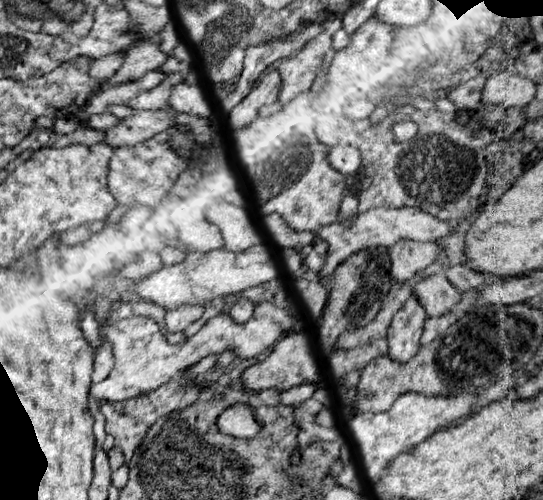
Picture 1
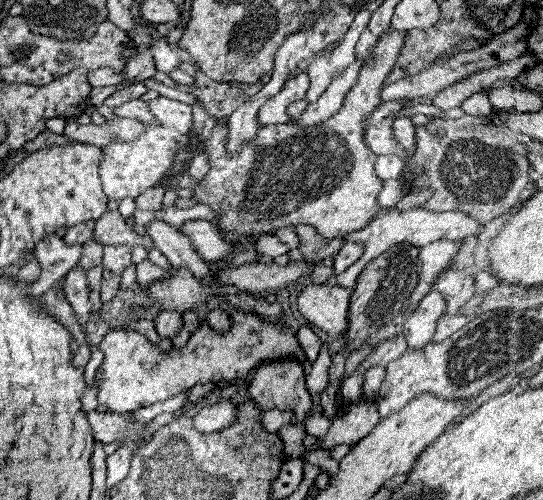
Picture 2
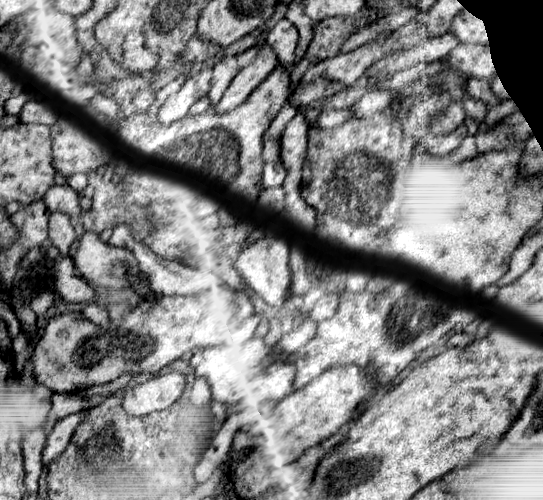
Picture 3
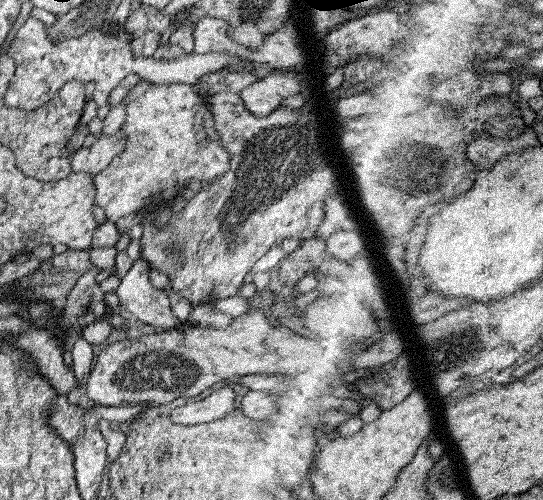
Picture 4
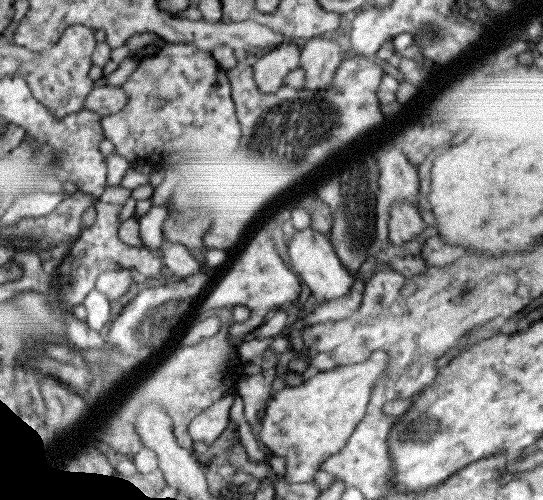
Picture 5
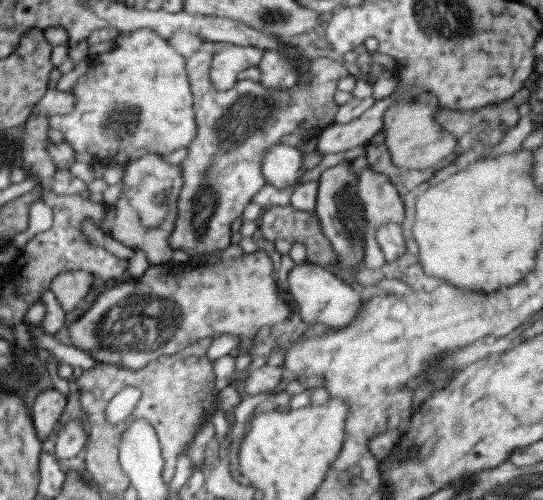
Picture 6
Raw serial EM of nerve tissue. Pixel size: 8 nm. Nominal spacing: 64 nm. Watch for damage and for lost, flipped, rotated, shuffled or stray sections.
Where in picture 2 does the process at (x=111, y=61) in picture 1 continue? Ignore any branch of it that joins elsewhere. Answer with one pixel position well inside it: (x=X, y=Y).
(x=101, y=77)

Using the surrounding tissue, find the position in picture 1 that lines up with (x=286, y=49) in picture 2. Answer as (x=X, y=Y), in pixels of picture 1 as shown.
(x=257, y=52)

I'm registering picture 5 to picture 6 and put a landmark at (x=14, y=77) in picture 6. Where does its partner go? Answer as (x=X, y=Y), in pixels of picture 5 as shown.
(x=56, y=73)

